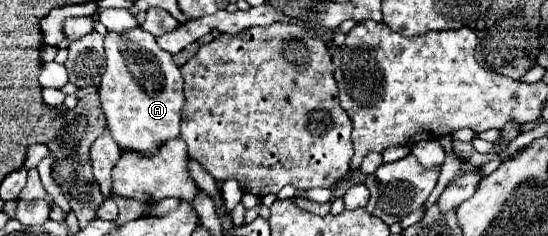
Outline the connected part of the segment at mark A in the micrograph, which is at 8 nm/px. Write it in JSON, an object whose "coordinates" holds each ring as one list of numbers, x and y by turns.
{"coordinates":[[140,27,124,33,108,31,104,37,106,71,100,83,100,101,112,137,120,149,148,151,180,135,180,109,184,79,172,55,162,51,154,35]]}

